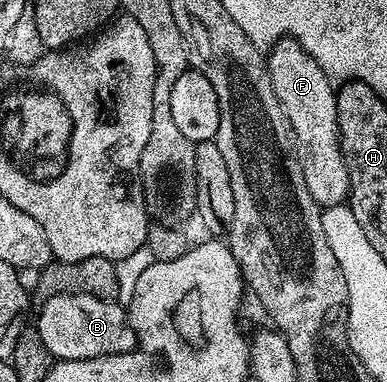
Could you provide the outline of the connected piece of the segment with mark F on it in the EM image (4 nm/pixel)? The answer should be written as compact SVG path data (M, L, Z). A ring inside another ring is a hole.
M279 39L266 56L268 74L272 78L272 90L280 98L284 114L292 122L294 147L298 150L298 161L304 170L304 182L308 182L308 194L322 208L332 208L350 195L350 175L340 150L338 123L336 122L335 85L330 76L320 70L316 58L300 46L298 40Z

